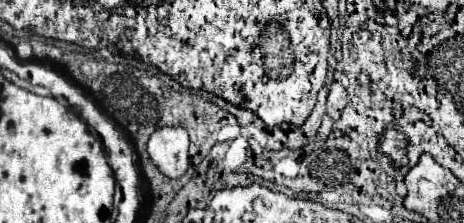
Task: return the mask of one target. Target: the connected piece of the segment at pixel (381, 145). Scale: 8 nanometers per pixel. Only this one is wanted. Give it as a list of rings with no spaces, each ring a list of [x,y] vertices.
[[[391,127],[391,129],[385,129],[379,137],[379,143],[377,143],[377,149],[387,155],[387,159],[391,161],[391,165],[395,169],[401,169],[403,165],[409,163],[409,157],[407,157],[407,147],[409,147],[409,139],[403,131]]]

